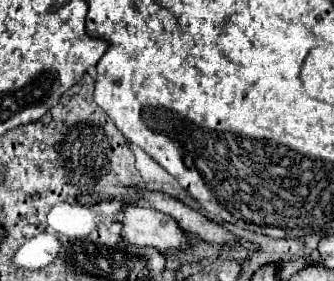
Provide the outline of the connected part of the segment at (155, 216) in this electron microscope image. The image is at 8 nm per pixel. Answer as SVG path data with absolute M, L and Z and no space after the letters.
M128 204L122 210L120 224L124 226L120 236L132 246L154 246L162 252L188 248L188 238L178 224L150 206Z

